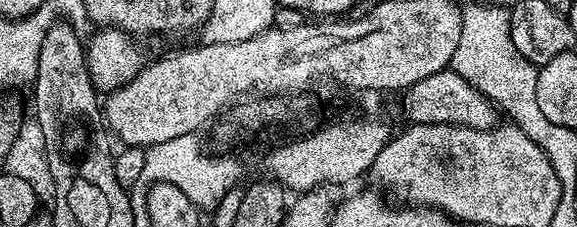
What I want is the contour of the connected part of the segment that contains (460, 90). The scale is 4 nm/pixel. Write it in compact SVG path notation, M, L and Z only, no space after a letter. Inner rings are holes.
M446 68L427 76L427 80L419 80L411 84L400 95L401 114L406 123L414 126L434 126L447 124L448 126L462 126L476 130L491 130L499 122L499 111L491 99L483 96L463 76L459 76L451 68Z

